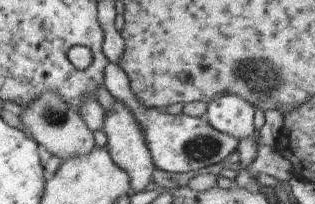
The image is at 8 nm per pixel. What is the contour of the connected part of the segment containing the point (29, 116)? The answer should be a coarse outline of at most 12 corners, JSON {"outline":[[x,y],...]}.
{"outline":[[56,92],[21,106],[24,131],[60,163],[94,148]]}

